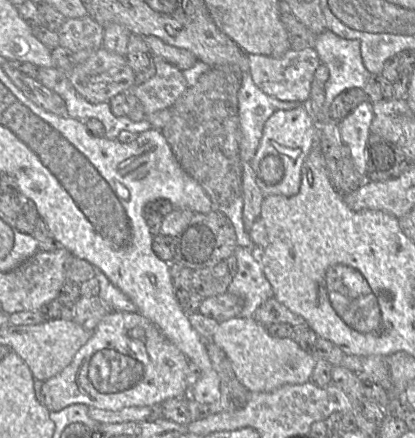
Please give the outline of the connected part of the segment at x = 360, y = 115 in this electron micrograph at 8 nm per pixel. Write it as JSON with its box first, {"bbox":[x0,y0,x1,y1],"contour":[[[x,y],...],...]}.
{"bbox":[339,102,373,179],"contour":[[[362,102],[347,117],[339,121],[342,140],[349,147],[358,173],[366,179],[365,149],[373,121],[372,103]]]}

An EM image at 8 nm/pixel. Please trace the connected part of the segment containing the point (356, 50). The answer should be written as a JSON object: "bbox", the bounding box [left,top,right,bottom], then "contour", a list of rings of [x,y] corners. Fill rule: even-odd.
{"bbox":[315,30,371,117],"contour":[[[325,30],[316,38],[315,50],[321,64],[329,69],[329,79],[325,82],[324,117],[340,93],[351,88],[364,88],[371,76],[364,66],[360,42],[344,39],[330,30]]]}

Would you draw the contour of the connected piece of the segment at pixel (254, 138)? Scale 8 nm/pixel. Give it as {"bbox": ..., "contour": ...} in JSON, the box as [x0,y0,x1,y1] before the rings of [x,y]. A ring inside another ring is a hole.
{"bbox":[238,73,301,175],"contour":[[[242,73],[243,81],[238,92],[239,120],[241,128],[240,160],[243,175],[243,162],[251,162],[260,145],[264,125],[270,116],[279,110],[292,110],[301,105],[298,102],[281,101],[265,94],[254,83],[250,73]]]}

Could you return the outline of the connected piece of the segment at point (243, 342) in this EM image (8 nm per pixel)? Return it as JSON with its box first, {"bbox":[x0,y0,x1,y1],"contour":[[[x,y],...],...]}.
{"bbox":[211,317,316,393],"contour":[[[234,317],[220,323],[211,339],[225,352],[238,381],[251,393],[270,392],[286,384],[304,384],[310,381],[316,364],[316,358],[304,351],[294,338],[273,337],[266,326],[252,317]]]}

